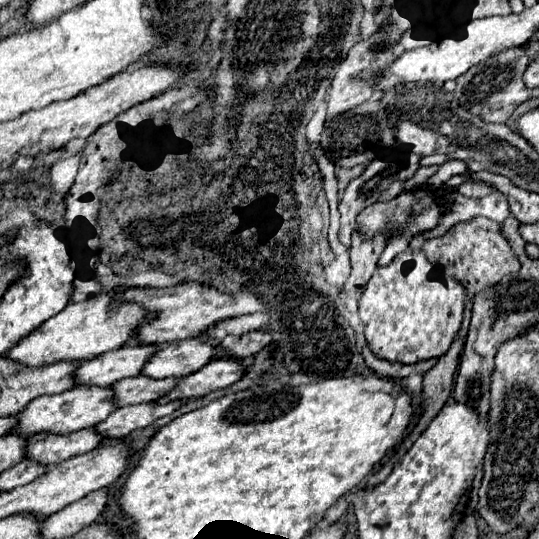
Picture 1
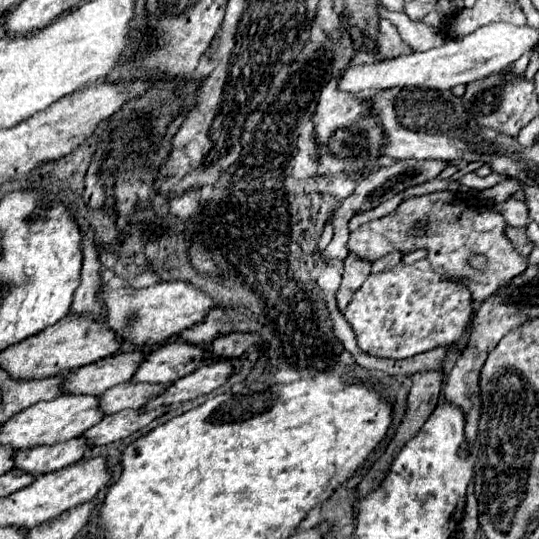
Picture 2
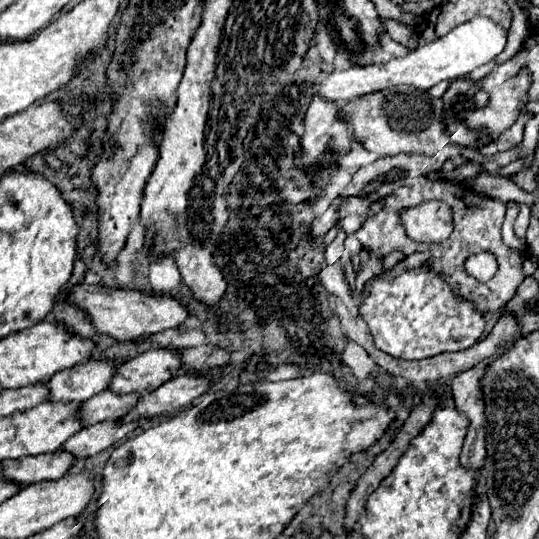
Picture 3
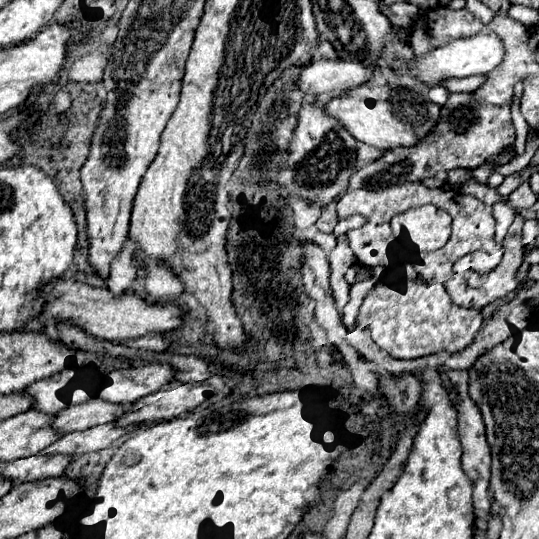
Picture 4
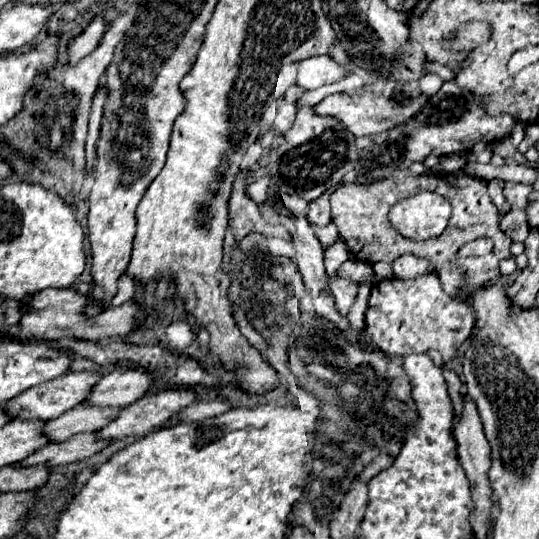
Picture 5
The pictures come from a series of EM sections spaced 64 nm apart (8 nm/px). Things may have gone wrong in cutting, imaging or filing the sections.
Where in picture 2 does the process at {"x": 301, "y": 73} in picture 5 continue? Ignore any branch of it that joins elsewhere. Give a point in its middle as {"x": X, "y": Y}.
{"x": 494, "y": 49}

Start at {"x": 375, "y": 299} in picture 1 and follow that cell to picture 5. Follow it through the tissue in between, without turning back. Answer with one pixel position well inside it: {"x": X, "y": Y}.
{"x": 405, "y": 317}

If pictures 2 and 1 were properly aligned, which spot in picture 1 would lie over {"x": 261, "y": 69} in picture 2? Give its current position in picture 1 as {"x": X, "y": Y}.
{"x": 260, "y": 69}

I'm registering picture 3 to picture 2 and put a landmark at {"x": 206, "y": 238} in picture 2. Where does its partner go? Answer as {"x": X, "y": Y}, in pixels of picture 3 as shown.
{"x": 204, "y": 253}

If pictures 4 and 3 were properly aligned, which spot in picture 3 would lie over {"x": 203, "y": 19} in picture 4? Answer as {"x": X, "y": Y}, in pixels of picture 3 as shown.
{"x": 199, "y": 10}

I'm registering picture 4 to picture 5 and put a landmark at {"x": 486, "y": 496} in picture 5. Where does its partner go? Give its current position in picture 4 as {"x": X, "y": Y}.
{"x": 489, "y": 504}

